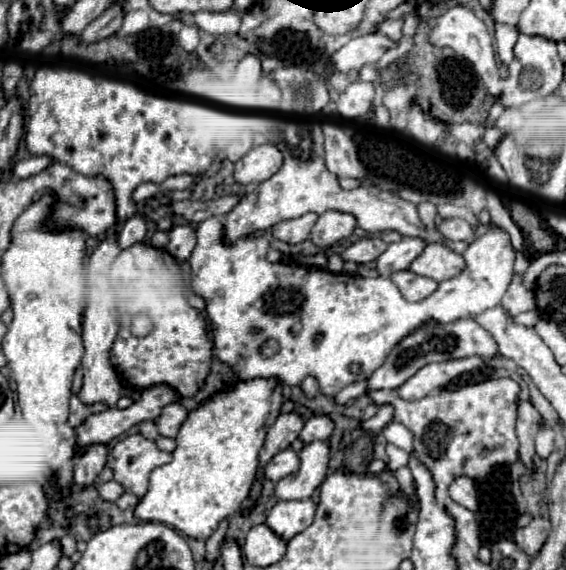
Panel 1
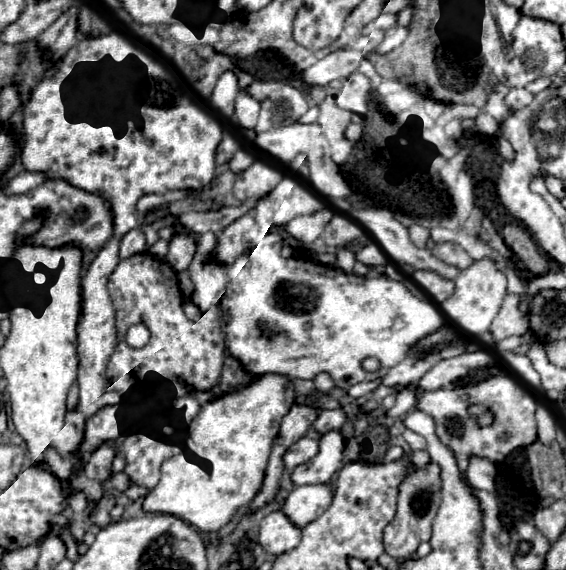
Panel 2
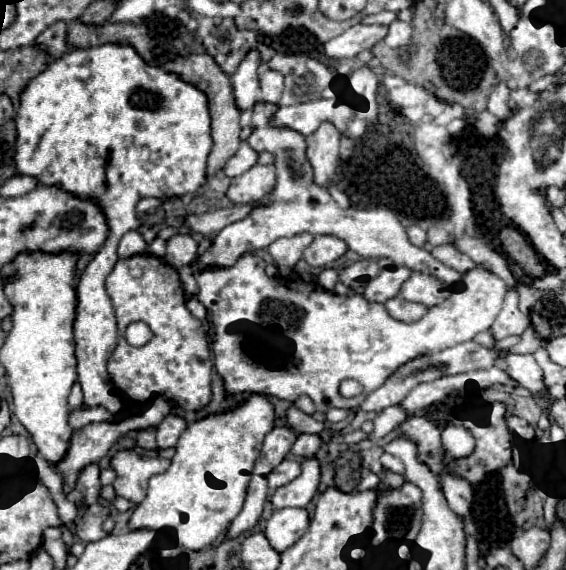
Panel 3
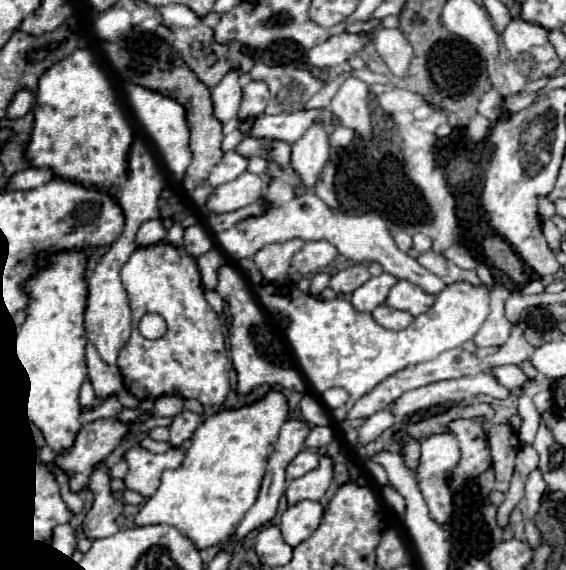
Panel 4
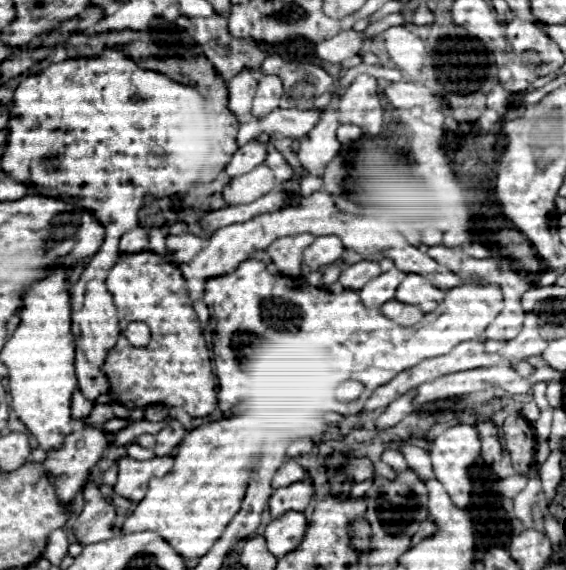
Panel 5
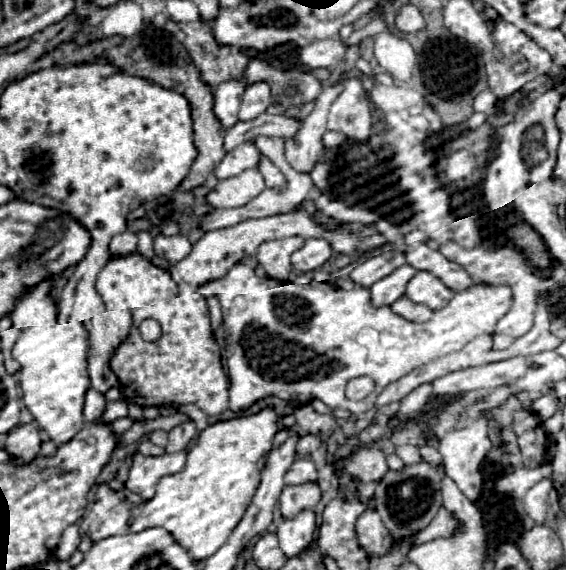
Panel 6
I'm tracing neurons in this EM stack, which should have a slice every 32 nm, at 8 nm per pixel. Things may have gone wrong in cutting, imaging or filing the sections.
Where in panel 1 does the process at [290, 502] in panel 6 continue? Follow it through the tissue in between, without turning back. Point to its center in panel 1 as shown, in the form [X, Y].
[315, 457]

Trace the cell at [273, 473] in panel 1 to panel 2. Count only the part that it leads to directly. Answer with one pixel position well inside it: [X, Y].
[306, 449]

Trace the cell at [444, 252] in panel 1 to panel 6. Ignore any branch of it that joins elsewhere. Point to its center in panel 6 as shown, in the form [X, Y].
[426, 289]

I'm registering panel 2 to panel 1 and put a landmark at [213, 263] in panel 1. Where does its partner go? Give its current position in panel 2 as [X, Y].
[209, 276]

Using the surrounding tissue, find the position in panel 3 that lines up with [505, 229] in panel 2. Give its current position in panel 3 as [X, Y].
[503, 233]

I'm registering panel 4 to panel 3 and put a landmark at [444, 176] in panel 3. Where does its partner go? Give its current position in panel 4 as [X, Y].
[432, 183]

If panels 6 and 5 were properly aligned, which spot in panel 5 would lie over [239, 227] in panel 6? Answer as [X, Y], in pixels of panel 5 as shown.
[251, 223]

